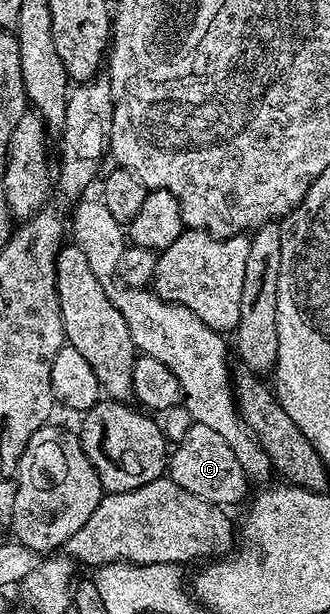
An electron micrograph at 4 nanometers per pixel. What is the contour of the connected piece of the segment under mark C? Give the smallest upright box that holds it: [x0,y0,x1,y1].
[167,423,250,507]

